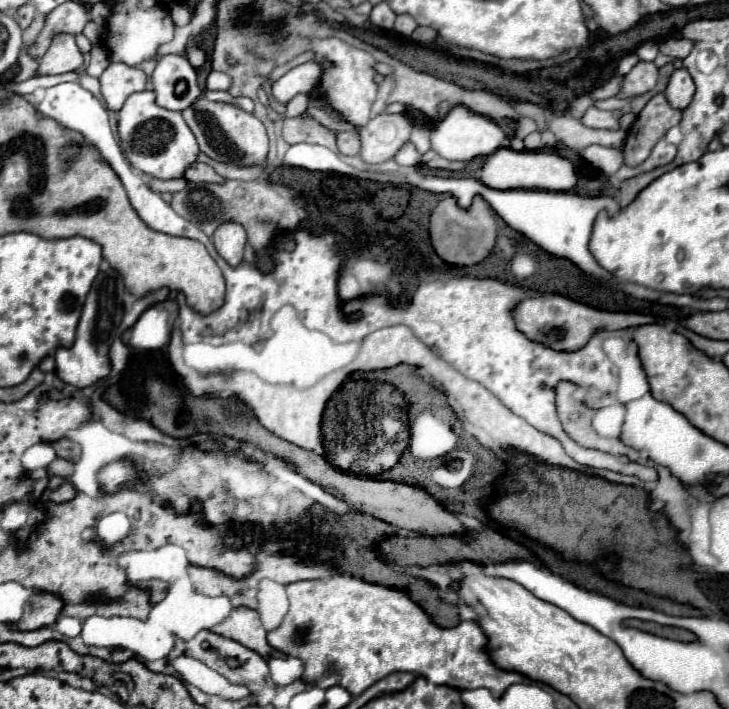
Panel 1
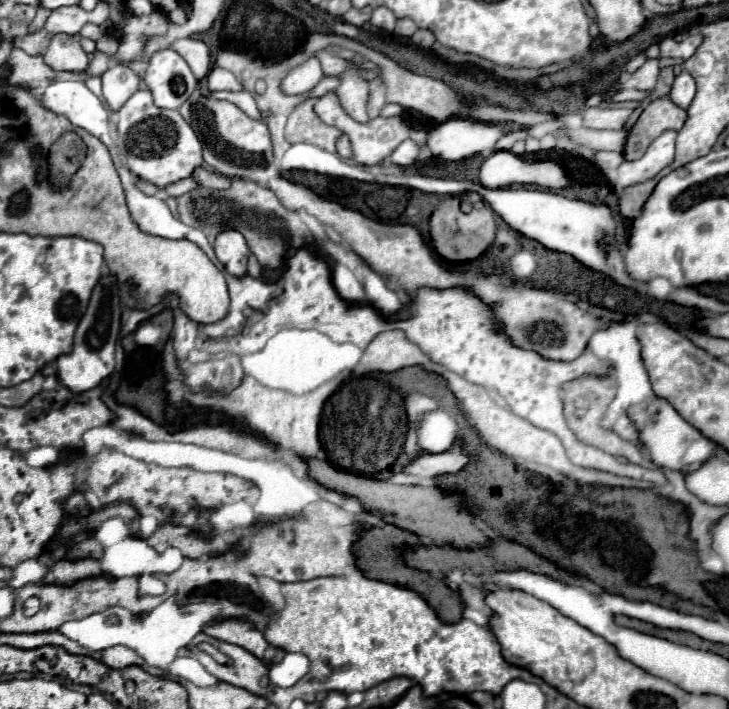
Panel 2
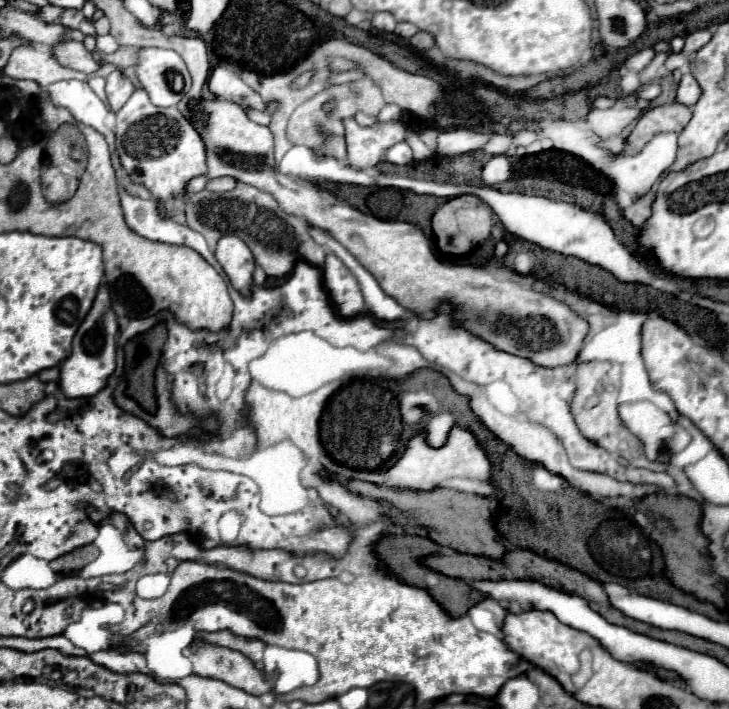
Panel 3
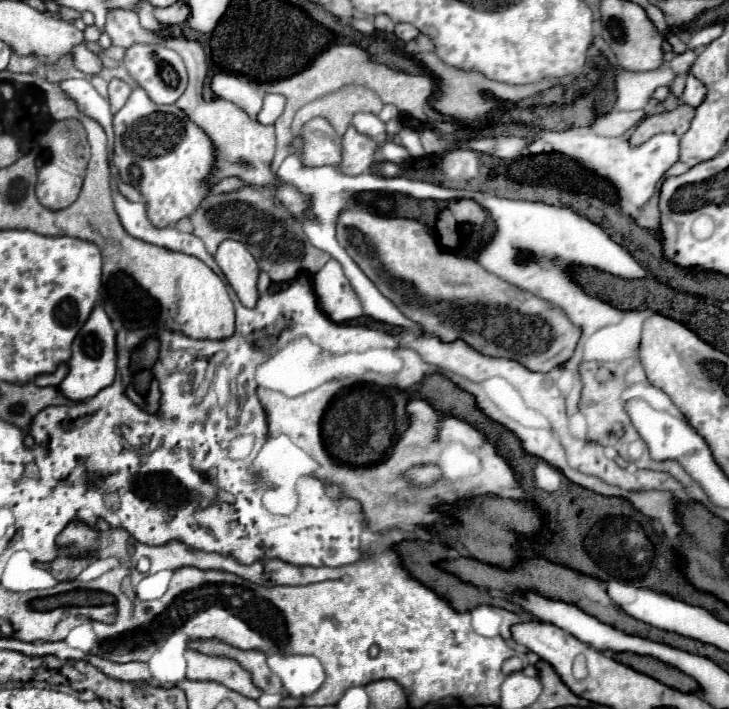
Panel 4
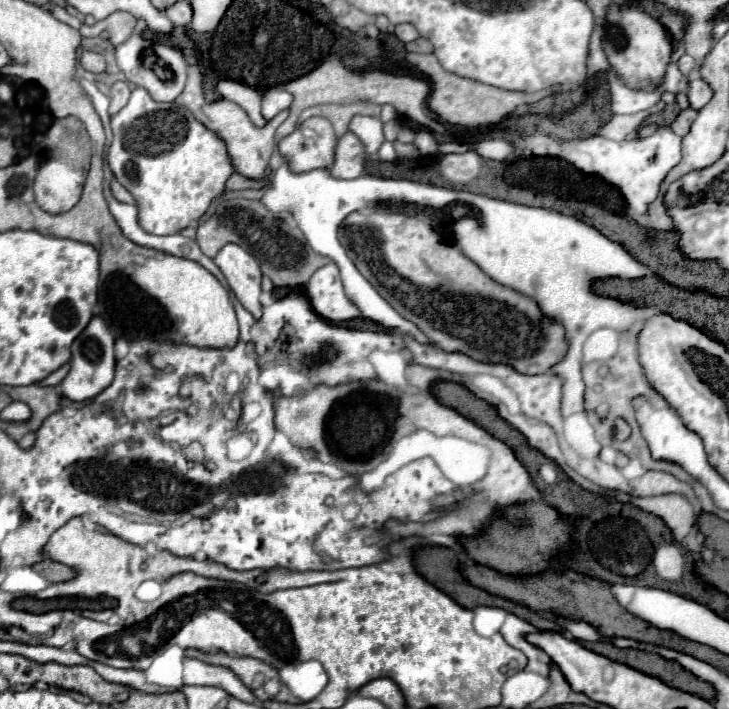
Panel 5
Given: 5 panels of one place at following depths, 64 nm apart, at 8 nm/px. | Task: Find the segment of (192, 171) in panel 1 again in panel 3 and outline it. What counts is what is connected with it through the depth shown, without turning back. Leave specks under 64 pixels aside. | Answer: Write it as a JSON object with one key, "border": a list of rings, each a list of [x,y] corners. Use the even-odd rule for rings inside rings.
{"border":[[[214,178],[214,180],[210,180],[210,182],[206,184],[206,188],[208,188],[210,192],[228,192],[228,190],[234,190],[236,184],[238,184],[238,182],[236,182],[234,178]]]}

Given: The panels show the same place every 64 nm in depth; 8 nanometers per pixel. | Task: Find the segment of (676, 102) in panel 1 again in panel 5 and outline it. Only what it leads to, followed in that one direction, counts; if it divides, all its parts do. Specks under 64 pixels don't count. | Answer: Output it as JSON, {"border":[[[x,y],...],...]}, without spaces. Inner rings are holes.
{"border":[[[696,78],[690,82],[690,94],[688,94],[688,100],[690,100],[690,106],[694,110],[700,110],[702,106],[706,106],[712,98],[712,90],[710,86],[702,80],[702,78]]]}

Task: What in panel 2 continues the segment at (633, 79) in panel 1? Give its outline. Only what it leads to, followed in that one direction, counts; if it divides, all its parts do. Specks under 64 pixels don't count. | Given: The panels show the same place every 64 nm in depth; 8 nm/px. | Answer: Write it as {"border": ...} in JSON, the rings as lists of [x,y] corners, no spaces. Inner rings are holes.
{"border":[[[658,58],[646,60],[646,64],[634,72],[634,78],[638,80],[638,88],[640,88],[640,90],[652,90],[652,88],[656,86],[658,72],[660,72]]]}

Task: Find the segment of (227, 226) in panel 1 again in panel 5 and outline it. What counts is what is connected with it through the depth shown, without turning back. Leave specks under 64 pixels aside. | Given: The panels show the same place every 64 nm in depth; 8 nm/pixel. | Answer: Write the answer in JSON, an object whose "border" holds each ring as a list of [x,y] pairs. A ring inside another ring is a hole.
{"border":[[[226,244],[218,252],[214,262],[226,276],[228,286],[236,294],[240,304],[254,318],[260,320],[262,318],[262,304],[260,304],[262,270],[260,270],[258,262],[238,244]]]}

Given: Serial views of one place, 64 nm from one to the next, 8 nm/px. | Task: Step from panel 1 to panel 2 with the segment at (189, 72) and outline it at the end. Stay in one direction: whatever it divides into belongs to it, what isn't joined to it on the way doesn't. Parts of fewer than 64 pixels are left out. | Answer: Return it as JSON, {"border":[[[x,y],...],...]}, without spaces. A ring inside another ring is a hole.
{"border":[[[158,50],[148,58],[144,84],[160,108],[178,108],[196,88],[196,78],[186,60],[174,50]]]}

